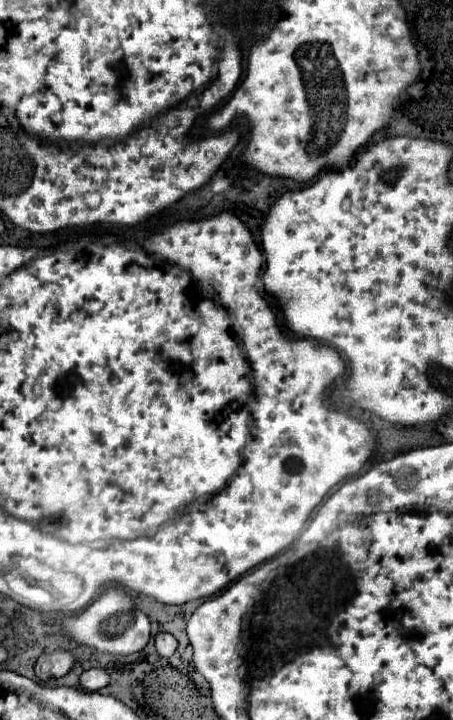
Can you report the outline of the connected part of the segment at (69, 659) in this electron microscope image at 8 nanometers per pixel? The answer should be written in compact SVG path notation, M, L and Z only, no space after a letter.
M51 651L51 653L41 653L37 663L35 663L35 675L41 681L47 681L51 677L63 677L65 673L71 671L75 663L75 655L71 651Z

